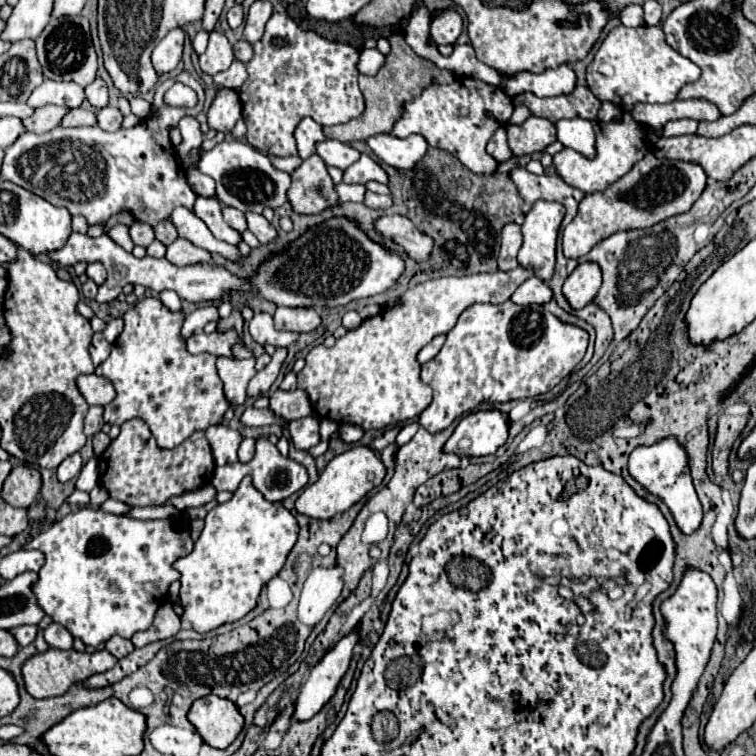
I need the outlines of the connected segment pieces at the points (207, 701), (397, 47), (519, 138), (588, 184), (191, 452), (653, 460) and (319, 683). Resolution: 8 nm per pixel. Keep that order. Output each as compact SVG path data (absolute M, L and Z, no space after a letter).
M217 695L197 699L191 705L187 719L195 725L201 739L215 749L229 747L243 729L243 717L235 703Z
M391 35L391 53L385 57L383 69L375 77L359 75L359 87L365 97L365 111L361 117L345 123L345 125L333 125L333 127L323 127L323 133L327 139L337 139L341 143L351 143L351 141L367 141L373 135L379 133L391 133L397 117L403 111L403 103L411 101L421 95L425 87L429 87L435 79L439 83L453 83L453 75L449 71L441 71L437 65L431 61L415 55L415 51L405 43L401 35Z
M529 117L525 125L509 125L509 147L515 157L531 155L535 151L545 151L551 143L557 141L555 125L543 117Z
M623 113L621 121L609 121L609 123L597 121L595 135L597 135L597 141L595 141L597 151L595 151L593 159L577 153L573 149L563 149L557 155L553 155L553 167L557 169L561 179L565 183L569 183L571 187L581 189L587 195L597 193L597 191L605 191L607 185L621 179L647 153L647 145L643 141L645 127L639 125L637 121L633 121L631 113Z
M129 419L121 425L121 433L117 439L111 441L111 445L105 449L103 455L99 455L99 483L107 489L111 499L117 499L121 503L127 503L129 507L147 507L147 505L165 505L171 497L183 495L187 491L195 491L199 487L205 487L211 483L215 471L215 461L211 455L209 441L205 439L205 431L193 433L189 439L185 439L175 449L157 449L155 437L151 435L149 427L141 419Z
M665 437L665 439L655 441L653 445L635 447L635 451L629 455L629 473L647 491L651 491L653 495L659 495L667 503L667 507L671 509L683 533L697 531L697 525L701 525L701 519L703 519L703 511L701 511L701 503L691 481L687 451L677 441L677 437Z
M351 629L313 669L309 679L301 685L297 695L297 709L293 713L293 721L305 721L313 717L335 693L341 677L345 675L353 647L359 641L357 629Z

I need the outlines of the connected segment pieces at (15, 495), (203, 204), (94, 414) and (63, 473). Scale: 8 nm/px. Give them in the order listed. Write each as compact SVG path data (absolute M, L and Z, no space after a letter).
M17 465L5 479L3 497L13 507L27 509L41 493L41 473L27 465Z
M197 197L193 213L209 227L209 231L213 233L215 239L225 241L229 245L237 245L241 241L239 233L235 229L231 229L229 225L225 225L225 221L221 217L221 203L217 201L217 197L213 197L213 199Z
M89 407L89 413L85 415L85 435L91 437L103 429L103 407Z
M79 453L69 455L69 457L57 467L57 479L59 479L61 483L71 481L71 479L77 477L77 473L81 471L81 465L83 465L83 461L81 461L81 455L79 455Z

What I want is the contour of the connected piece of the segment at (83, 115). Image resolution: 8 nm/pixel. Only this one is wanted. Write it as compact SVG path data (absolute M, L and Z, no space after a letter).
M81 107L71 109L61 121L63 127L81 127L81 125L95 125L95 123L97 123L95 113L93 111L85 111Z

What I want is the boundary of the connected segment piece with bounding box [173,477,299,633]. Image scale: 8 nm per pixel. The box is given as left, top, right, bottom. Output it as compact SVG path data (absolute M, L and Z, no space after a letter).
M247 477L233 493L231 501L207 513L205 529L195 549L173 565L181 573L179 597L183 619L191 621L195 631L207 633L245 617L257 605L263 585L285 565L297 541L297 533L299 525L295 517L281 503L267 501Z

